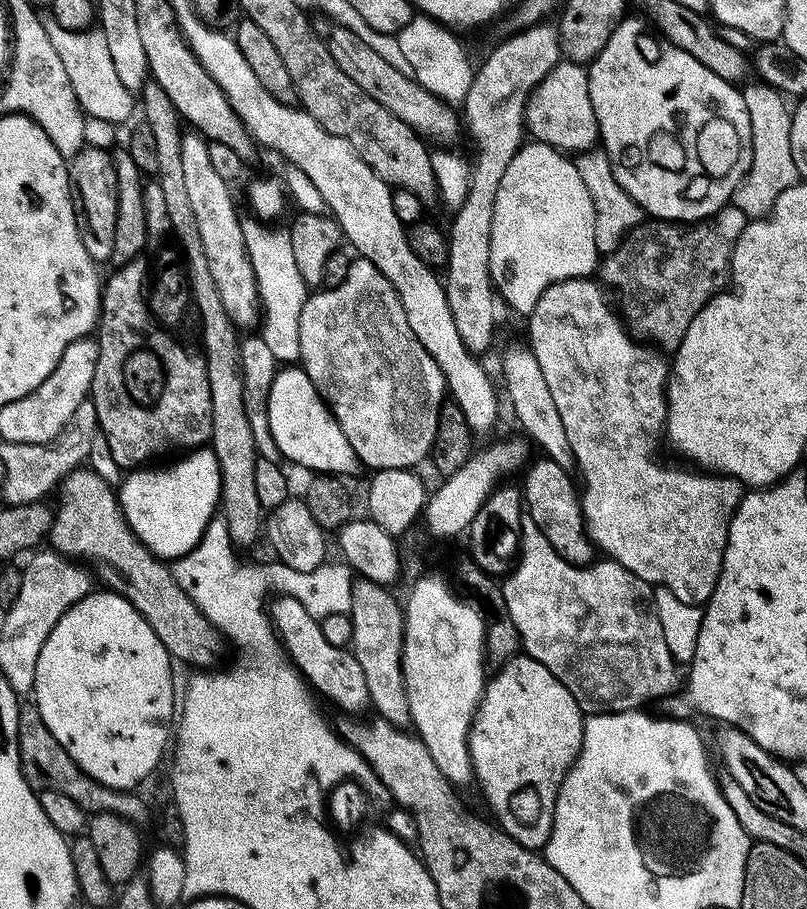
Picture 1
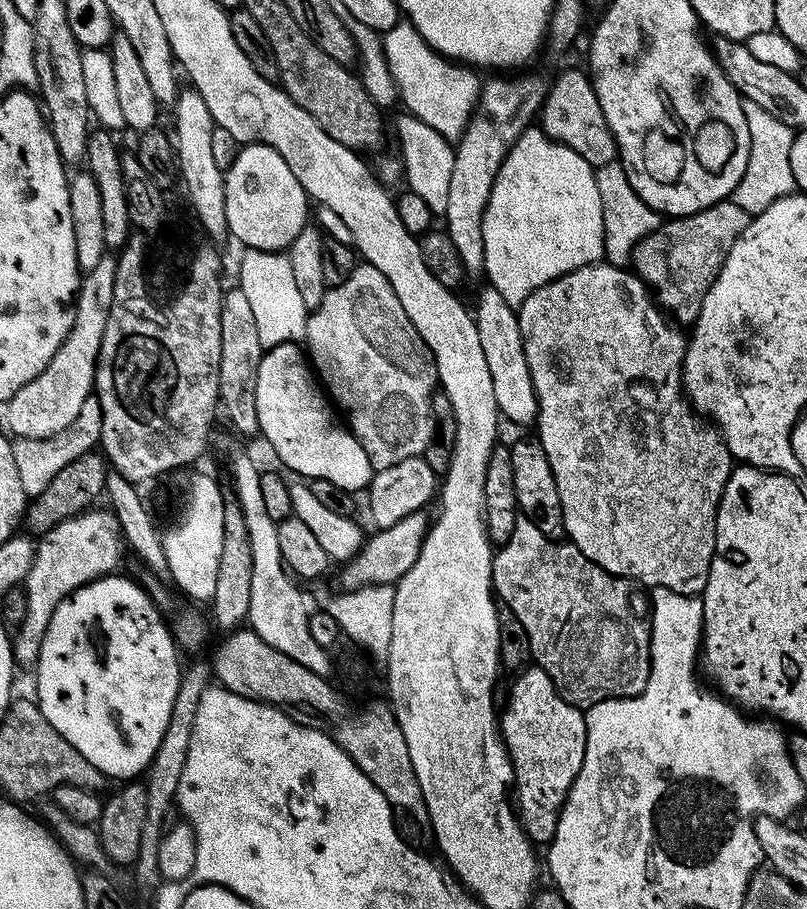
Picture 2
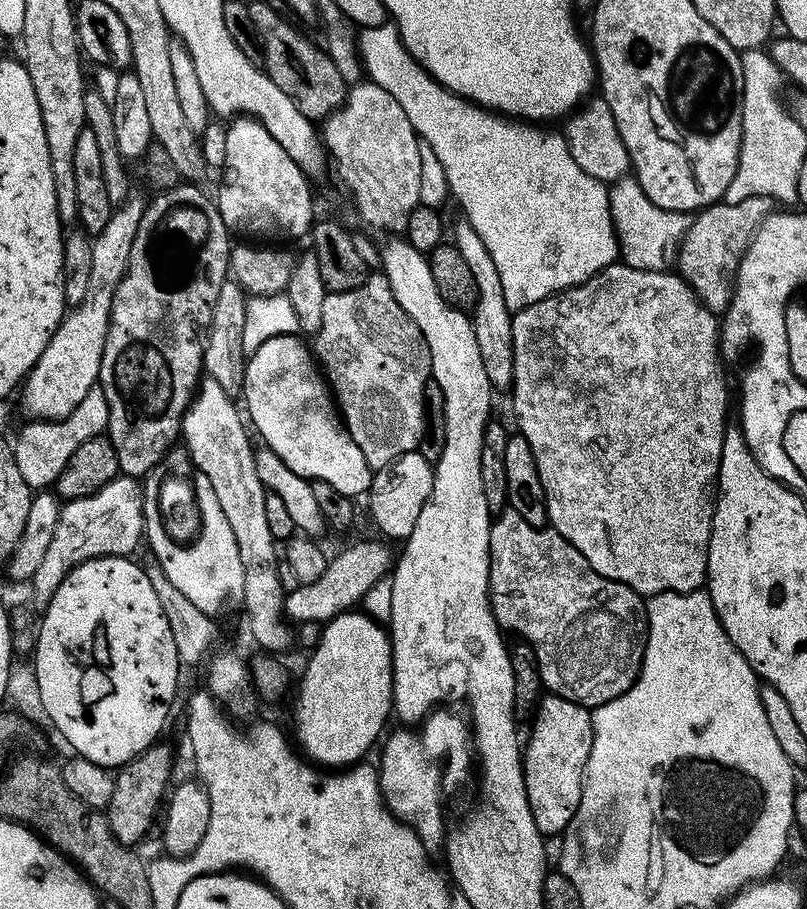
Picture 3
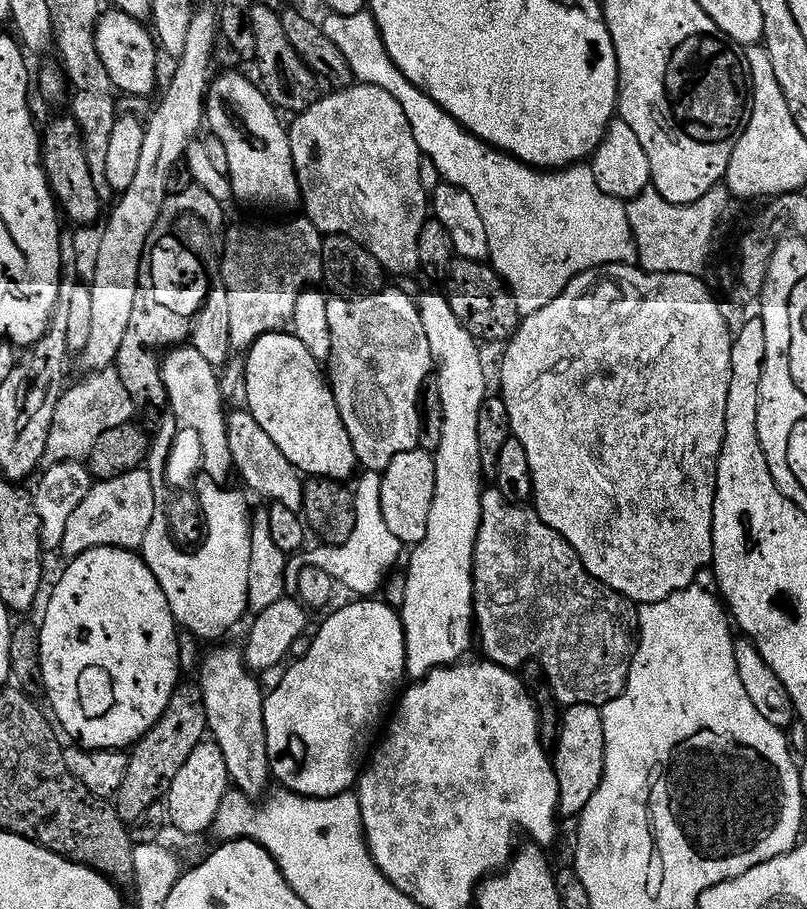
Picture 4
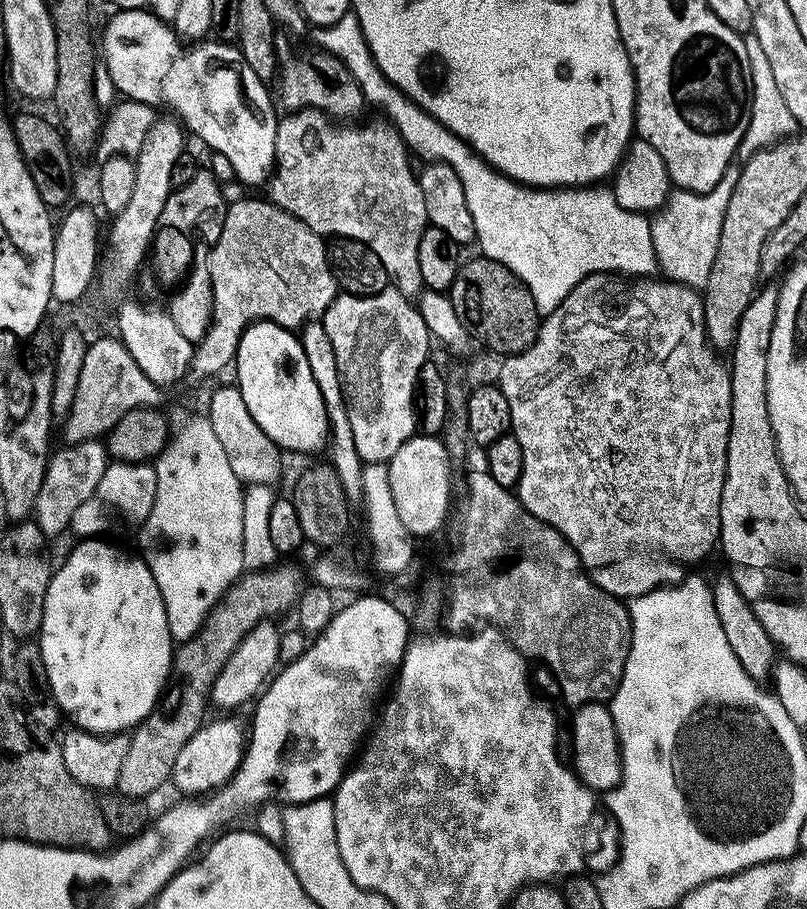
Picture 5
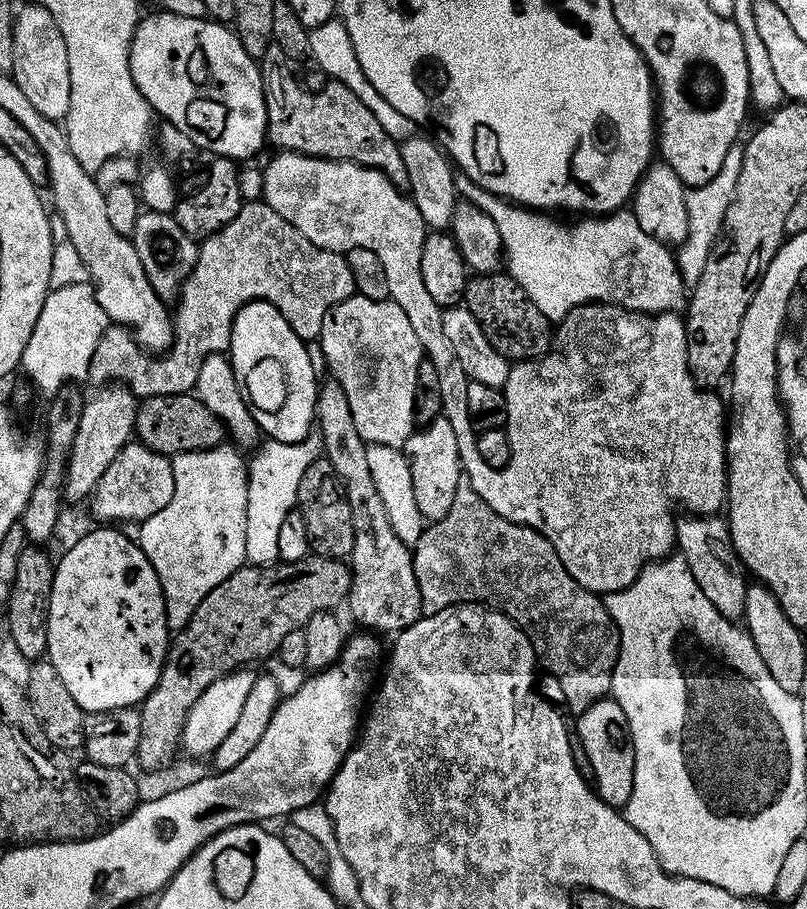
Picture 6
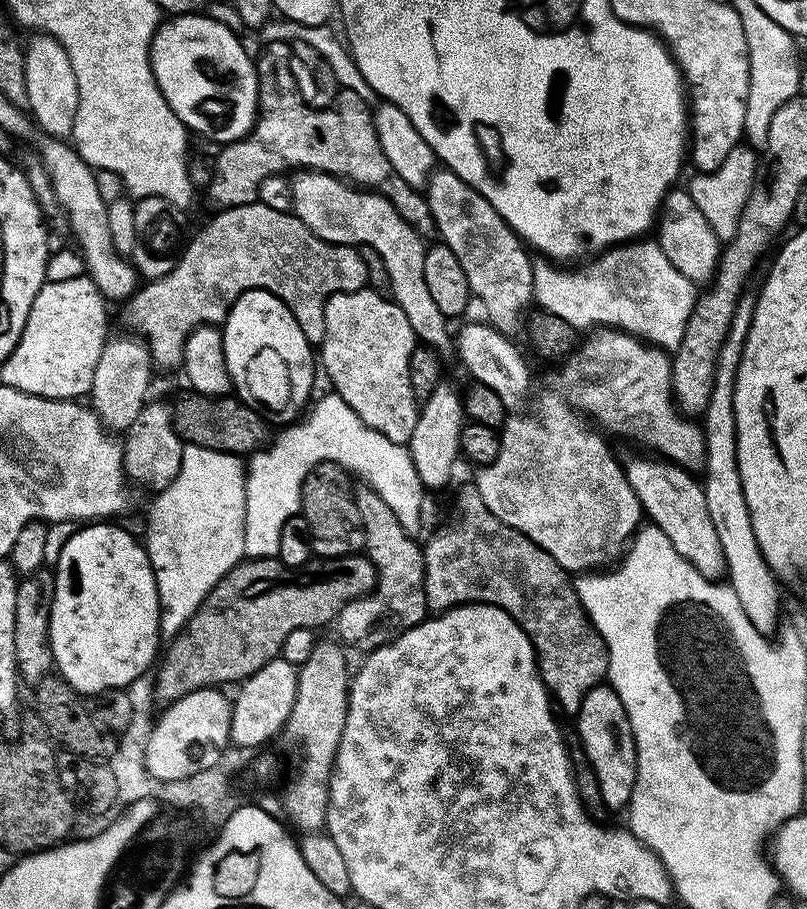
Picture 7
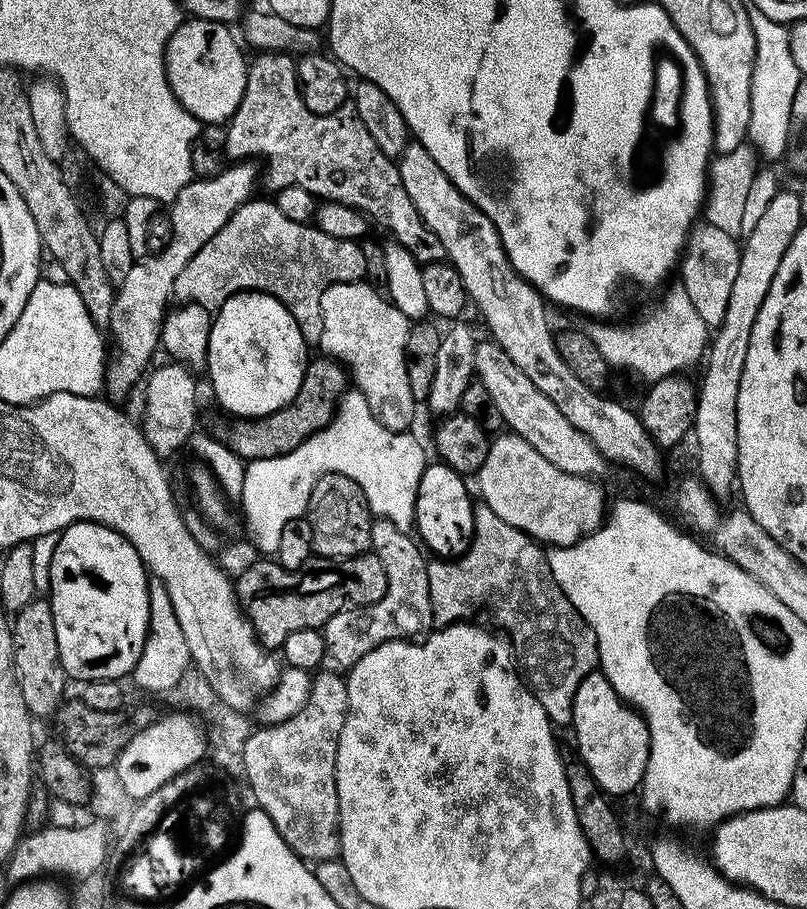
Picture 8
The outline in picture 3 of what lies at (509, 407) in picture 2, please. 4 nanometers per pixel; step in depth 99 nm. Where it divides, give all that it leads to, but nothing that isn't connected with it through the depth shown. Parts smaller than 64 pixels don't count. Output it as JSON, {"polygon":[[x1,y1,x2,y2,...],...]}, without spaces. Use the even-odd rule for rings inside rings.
{"polygon":[[460,218,456,225,451,225,450,240,455,244,458,254,462,254,470,274,474,274,476,287,476,307,471,309,470,319,474,338,478,338,478,351,482,353,482,366,486,366,486,378,490,378,493,389,511,389,514,374,514,344,512,342,513,311,506,306,506,294,502,290,502,278,498,278,498,266,486,250,486,242,478,238,478,230,466,218]]}

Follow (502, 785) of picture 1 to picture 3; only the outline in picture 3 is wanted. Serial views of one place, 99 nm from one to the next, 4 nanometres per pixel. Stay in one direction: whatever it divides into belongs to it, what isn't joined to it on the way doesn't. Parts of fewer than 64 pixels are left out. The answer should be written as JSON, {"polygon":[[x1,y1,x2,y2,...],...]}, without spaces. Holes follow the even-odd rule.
{"polygon":[[548,694,537,703,532,722,532,733,526,736,522,748,526,794,538,830,546,838,559,837,574,818,582,798,584,771,592,745,592,714,580,704]]}

